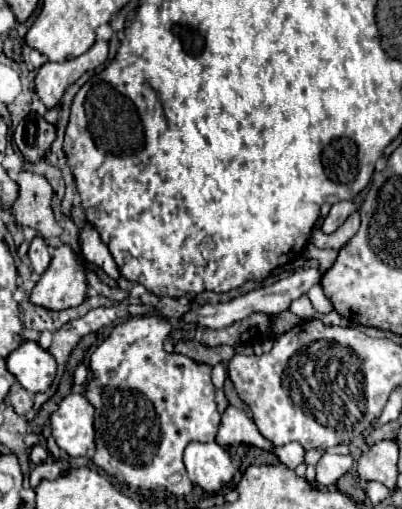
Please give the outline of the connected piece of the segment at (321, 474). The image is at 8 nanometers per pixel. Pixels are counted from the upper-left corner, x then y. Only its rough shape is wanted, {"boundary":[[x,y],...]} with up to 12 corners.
{"boundary":[[325,452],[317,462],[317,482],[333,486],[351,466],[351,456]]}

